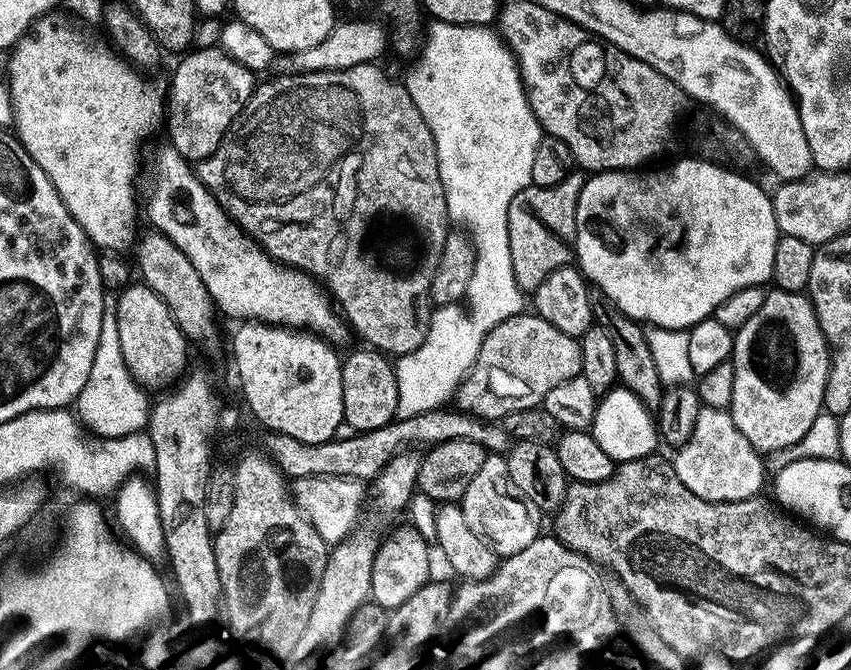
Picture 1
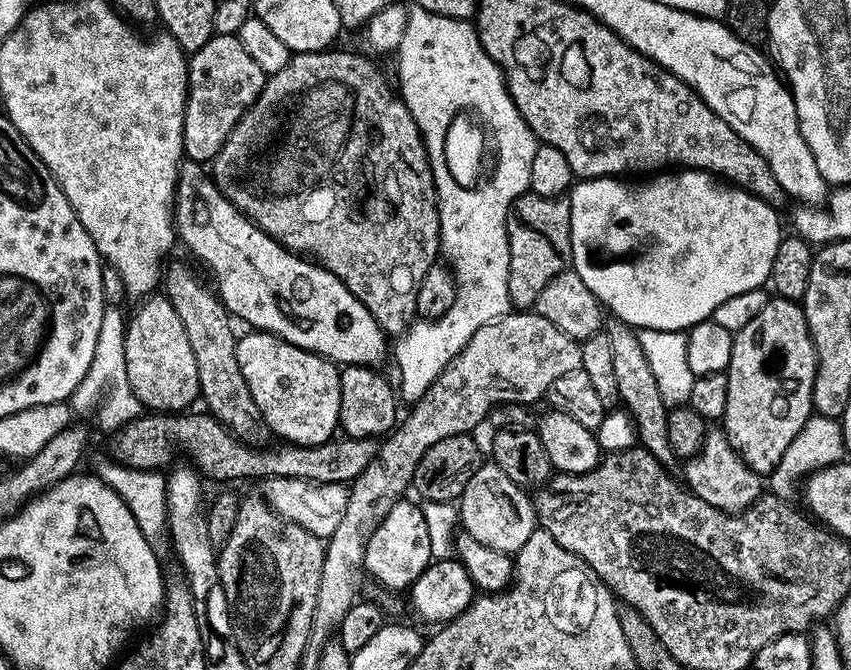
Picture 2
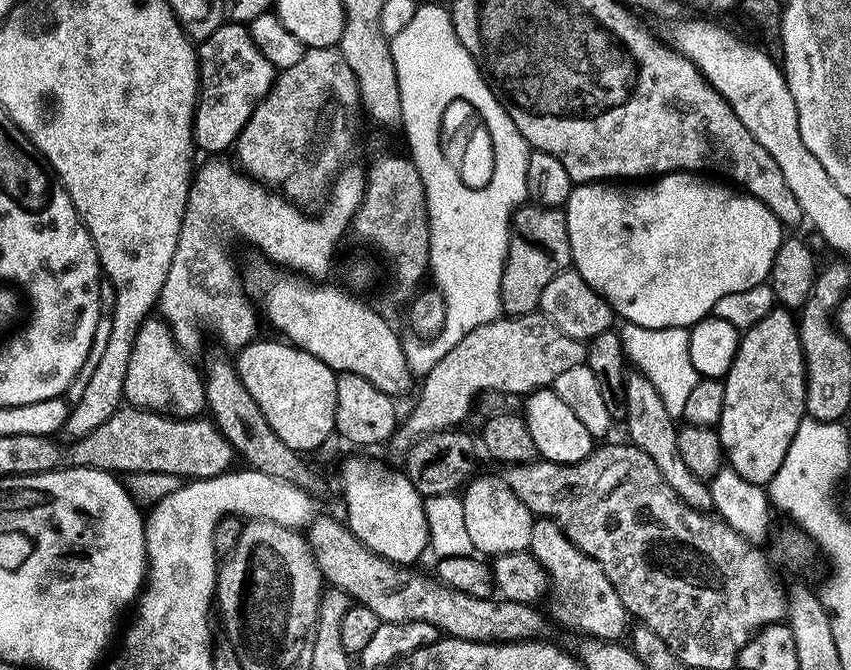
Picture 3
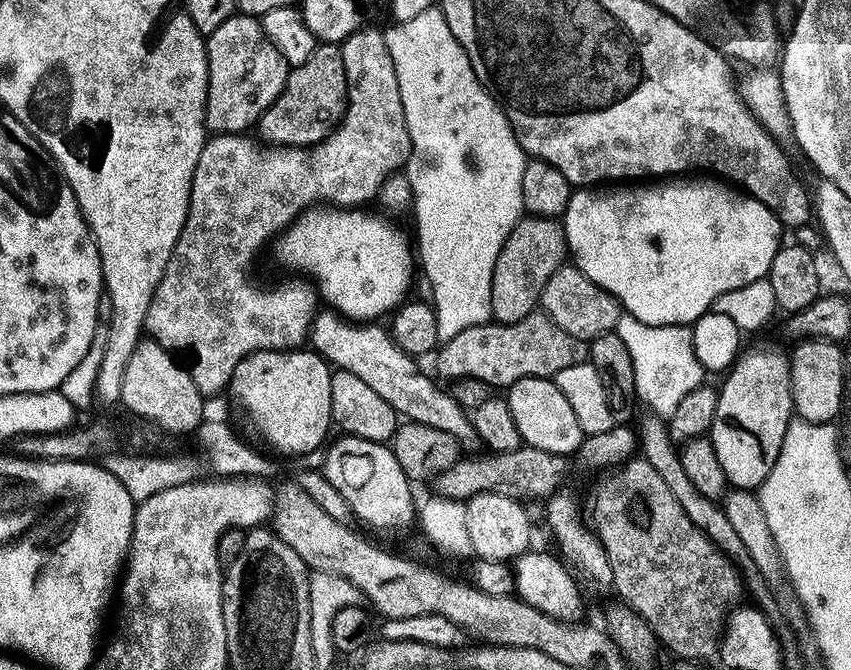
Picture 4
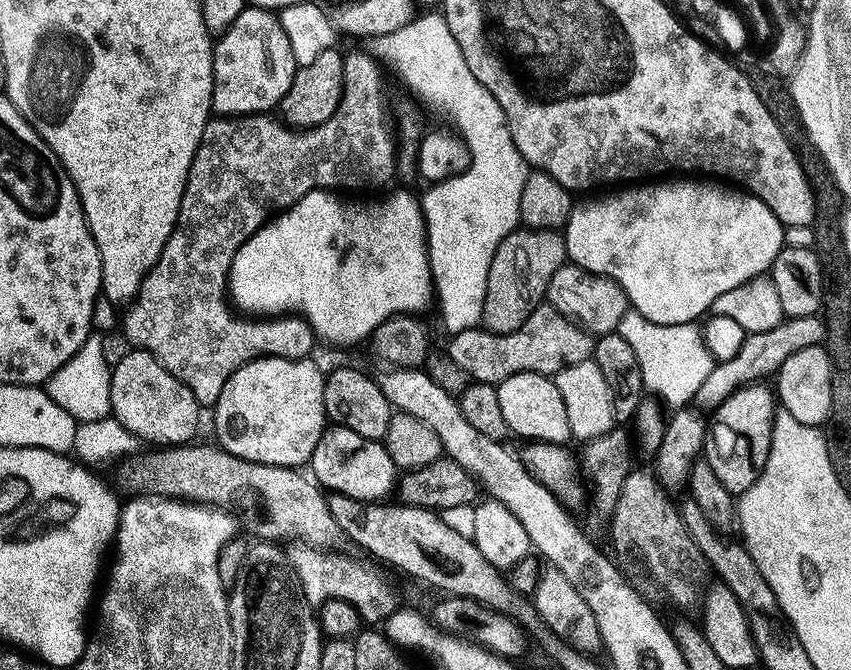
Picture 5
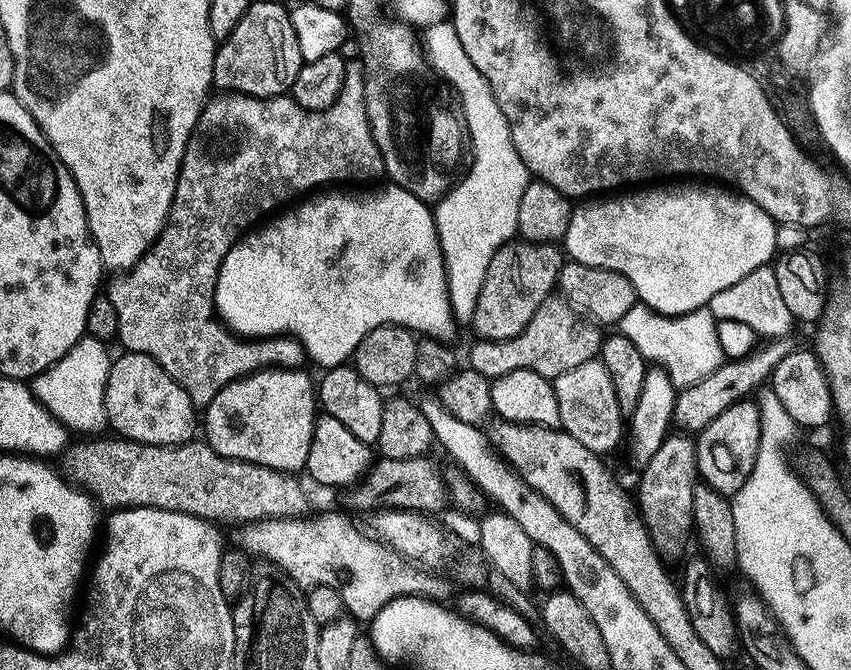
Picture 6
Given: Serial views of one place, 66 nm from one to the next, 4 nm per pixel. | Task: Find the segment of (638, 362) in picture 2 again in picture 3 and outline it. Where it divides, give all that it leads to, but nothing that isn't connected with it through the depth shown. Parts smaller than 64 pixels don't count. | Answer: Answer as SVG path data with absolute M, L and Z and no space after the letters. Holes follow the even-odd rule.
M635 370L629 371L624 377L622 424L623 427L628 427L627 439L634 446L638 446L638 450L646 450L646 454L650 454L650 458L654 458L654 466L658 466L658 474L662 474L662 478L666 478L670 490L674 490L674 494L678 494L678 498L682 498L682 502L686 502L694 510L705 514L713 511L711 487L692 473L690 466L686 466L686 462L682 462L682 454L678 454L677 421L670 414L670 410L666 410L666 402L662 402L658 390L654 390L654 386L650 386L648 379Z

